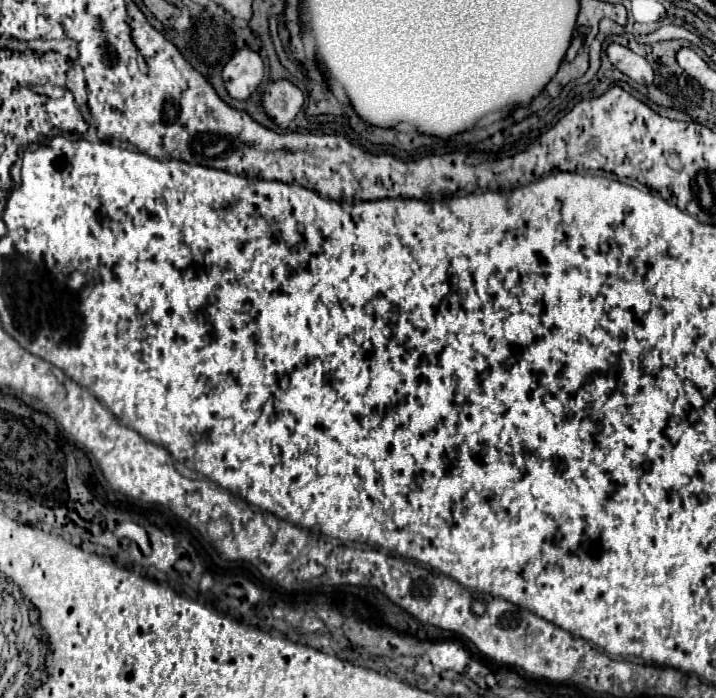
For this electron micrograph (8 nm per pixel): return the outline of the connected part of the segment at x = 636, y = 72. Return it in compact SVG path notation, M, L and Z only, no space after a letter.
M609 44L607 58L617 70L627 74L631 80L635 80L639 84L651 84L653 82L651 64L643 56L631 52L629 48L625 48L621 44Z

